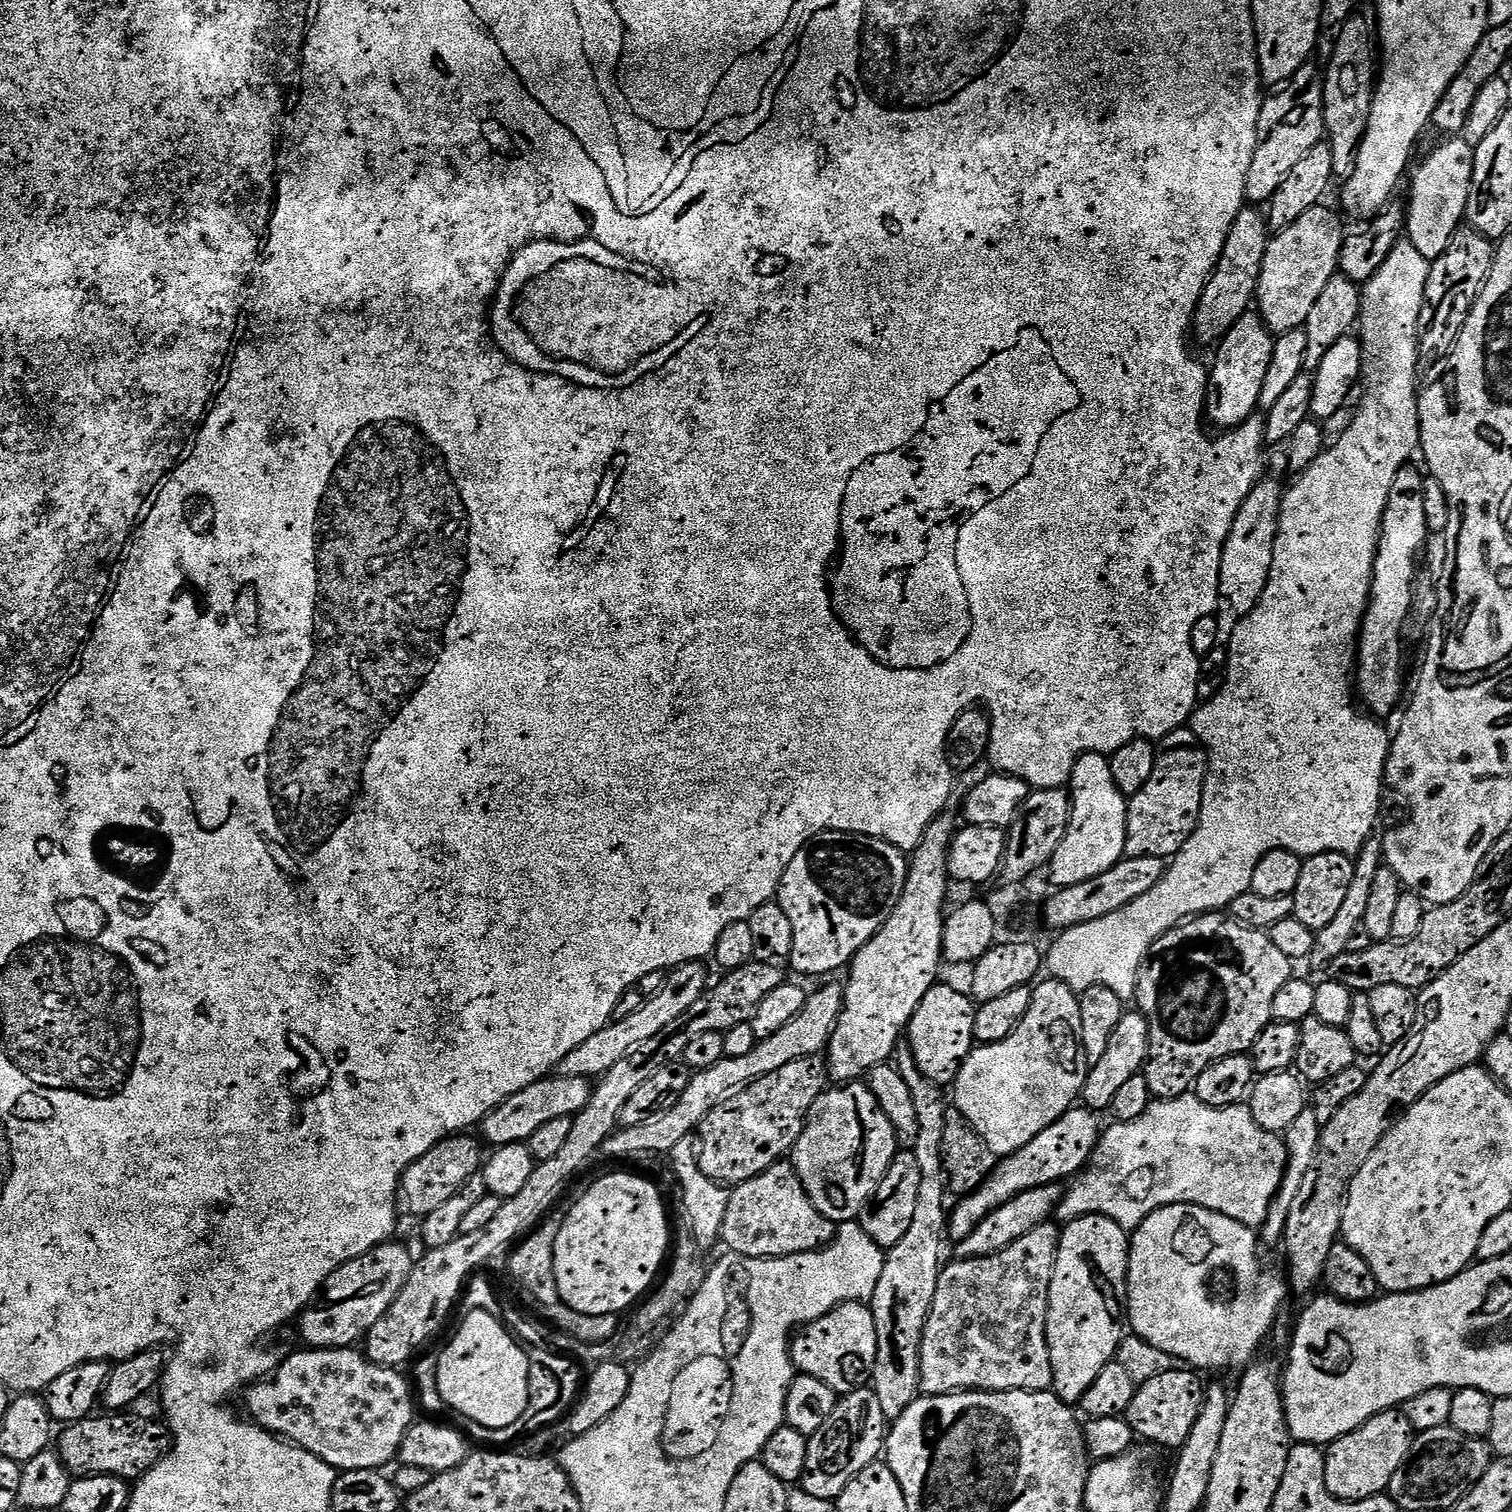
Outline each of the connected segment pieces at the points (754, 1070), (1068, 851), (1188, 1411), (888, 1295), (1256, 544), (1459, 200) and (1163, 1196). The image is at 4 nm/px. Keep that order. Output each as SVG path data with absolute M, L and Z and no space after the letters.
M838 983L828 984L815 993L809 995L802 1010L778 1034L770 1034L770 1038L759 1041L750 1054L739 1058L725 1056L718 1062L718 1066L710 1066L710 1070L702 1070L695 1073L678 1098L677 1104L665 1112L664 1115L651 1120L649 1124L634 1126L633 1128L621 1127L613 1132L602 1149L603 1155L608 1156L644 1156L647 1152L664 1152L671 1154L674 1146L682 1142L682 1138L693 1135L699 1129L700 1124L724 1100L731 1096L737 1096L743 1088L748 1088L755 1080L766 1074L774 1074L774 1070L782 1070L790 1062L798 1062L807 1056L821 1055L827 1049L834 1026L840 1017L840 1011L844 1008L844 990Z
M1087 752L1077 758L1070 781L1070 795L1070 826L1066 830L1066 838L1062 838L1062 846L1054 850L1050 865L1057 889L1078 886L1078 882L1090 882L1090 878L1106 874L1110 866L1125 857L1128 800L1114 782L1112 762L1105 753Z
M1177 1370L1158 1374L1150 1382L1139 1385L1126 1413L1126 1421L1137 1437L1149 1440L1152 1444L1161 1444L1164 1448L1179 1450L1183 1447L1194 1424L1203 1410L1206 1384L1199 1380L1192 1370Z
M907 1042L896 1045L894 1067L906 1078L906 1086L910 1086L910 1095L914 1097L914 1111L918 1113L918 1142L914 1149L918 1158L918 1170L922 1174L922 1183L918 1186L918 1203L914 1206L914 1219L910 1221L910 1230L902 1237L898 1246L887 1249L882 1266L882 1278L878 1278L878 1286L874 1290L870 1307L874 1314L874 1322L878 1330L878 1358L876 1369L872 1375L871 1387L878 1394L878 1402L882 1402L884 1415L889 1418L900 1416L921 1395L920 1390L920 1343L928 1315L934 1302L934 1290L938 1286L944 1240L948 1231L950 1219L949 1205L944 1205L946 1197L946 1177L942 1162L942 1134L946 1131L946 1114L949 1105L944 1104L941 1085L936 1084L922 1070L918 1070L918 1062L912 1053L912 1047Z
M1262 478L1250 490L1246 502L1242 502L1234 518L1234 526L1230 526L1220 563L1220 595L1223 603L1229 604L1237 612L1237 617L1248 616L1256 609L1268 585L1284 494L1285 489L1280 488L1278 481Z
M1448 138L1445 144L1440 144L1420 165L1415 165L1412 176L1412 201L1406 204L1406 236L1418 254L1425 256L1429 262L1436 260L1446 250L1450 238L1461 227L1465 219L1464 211L1468 205L1470 182L1472 181L1473 145L1467 144L1463 138Z
M1185 1094L1175 1096L1172 1100L1153 1099L1152 1104L1146 1110L1146 1114L1142 1114L1142 1118L1134 1118L1134 1122L1112 1122L1109 1128L1107 1125L1103 1129L1100 1141L1096 1144L1096 1151L1092 1153L1090 1164L1091 1167L1081 1171L1075 1177L1074 1183L1076 1185L1065 1191L1058 1209L1058 1216L1062 1218L1061 1221L1077 1220L1083 1216L1105 1216L1118 1222L1118 1226L1122 1226L1126 1230L1134 1230L1150 1214L1154 1214L1154 1210L1165 1208L1171 1204L1197 1204L1206 1210L1226 1214L1226 1218L1234 1218L1246 1225L1247 1228L1256 1230L1266 1222L1271 1200L1278 1194L1280 1183L1283 1180L1284 1168L1287 1166L1287 1150L1285 1141L1277 1133L1262 1130L1262 1126L1258 1126L1258 1122L1254 1122L1254 1114L1248 1109L1247 1103L1215 1108L1214 1106L1206 1106L1206 1102L1202 1102L1195 1094Z

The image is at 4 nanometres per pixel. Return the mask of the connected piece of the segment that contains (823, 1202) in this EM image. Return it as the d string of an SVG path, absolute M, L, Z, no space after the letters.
M848 1082L843 1086L829 1087L816 1099L814 1106L810 1106L808 1121L791 1150L790 1159L810 1202L814 1202L816 1209L828 1220L841 1225L855 1221L871 1202L897 1151L894 1126L890 1126L890 1118L886 1118L882 1106L878 1106L878 1098L870 1094L867 1083Z

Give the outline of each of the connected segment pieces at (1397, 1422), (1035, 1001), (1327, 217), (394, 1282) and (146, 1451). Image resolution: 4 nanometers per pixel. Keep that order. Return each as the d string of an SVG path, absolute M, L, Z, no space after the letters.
M1388 1408L1374 1414L1350 1434L1332 1441L1324 1454L1326 1490L1340 1500L1365 1500L1387 1493L1398 1466L1406 1462L1412 1449L1414 1429L1407 1411Z
M1044 979L1032 988L1030 1010L1026 1010L1026 1018L1022 1018L1019 1026L1002 1042L973 1047L954 1081L955 1107L970 1121L974 1130L978 1130L997 1158L1021 1152L1030 1142L1034 1142L1034 1138L1038 1138L1038 1134L1042 1134L1042 1130L1058 1122L1062 1114L1066 1114L1081 1099L1088 1077L1090 1065L1080 1047L1082 1018L1077 993L1060 980Z
M1325 206L1306 210L1298 222L1286 226L1269 239L1256 287L1255 307L1264 325L1274 334L1303 328L1310 309L1318 302L1326 282L1337 275L1340 251L1346 239L1344 224Z
M393 1238L358 1258L346 1261L338 1271L330 1274L330 1278L326 1278L318 1299L305 1308L298 1317L300 1336L305 1340L308 1348L350 1348L359 1345L359 1340L361 1343L367 1337L374 1322L378 1322L378 1318L382 1318L382 1314L386 1314L386 1310L390 1310L390 1306L394 1302L394 1298L398 1298L402 1286L406 1286L414 1263L414 1255L412 1256L411 1250L406 1245L399 1244L398 1240Z
M132 1414L100 1415L67 1425L59 1433L58 1451L73 1477L121 1476L124 1480L135 1482L158 1466L172 1451L174 1437L167 1423L160 1421L159 1424L148 1416L128 1416Z

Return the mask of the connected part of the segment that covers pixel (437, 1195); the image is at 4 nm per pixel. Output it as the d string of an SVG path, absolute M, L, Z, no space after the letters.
M472 1134L447 1136L445 1140L426 1150L422 1158L418 1158L407 1168L400 1180L398 1193L398 1204L403 1211L405 1208L410 1215L417 1218L434 1214L438 1206L450 1202L450 1198L454 1198L454 1194L458 1194L458 1190L462 1190L462 1186L466 1186L466 1182L470 1182L470 1178L481 1171L482 1144L475 1135L473 1136Z

